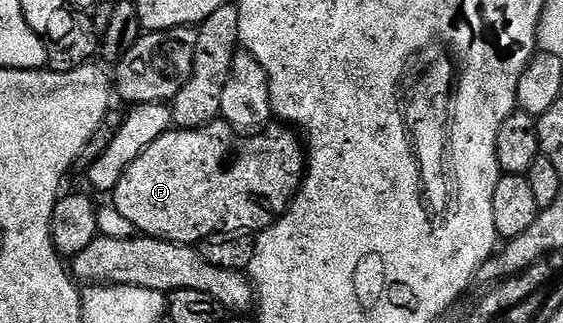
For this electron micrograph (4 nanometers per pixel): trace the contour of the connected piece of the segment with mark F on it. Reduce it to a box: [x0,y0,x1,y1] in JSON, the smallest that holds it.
[113,120,305,246]

